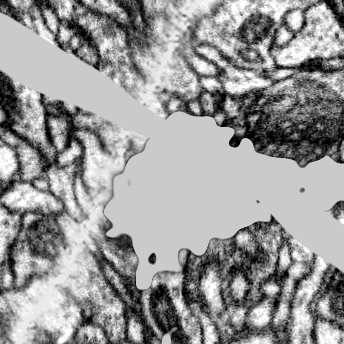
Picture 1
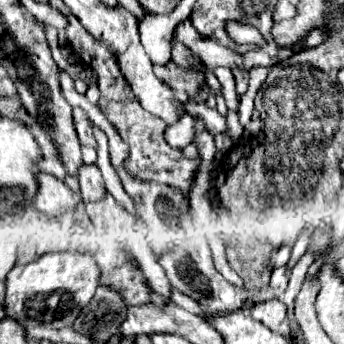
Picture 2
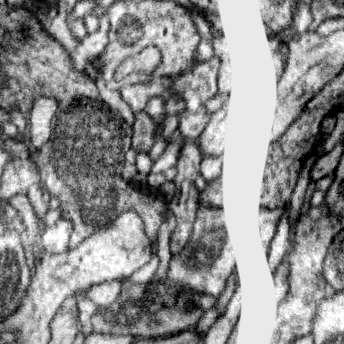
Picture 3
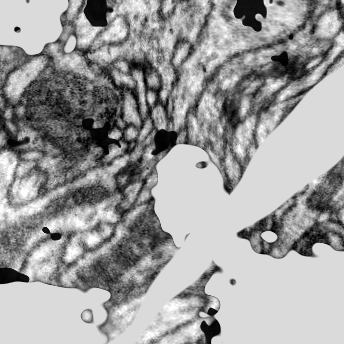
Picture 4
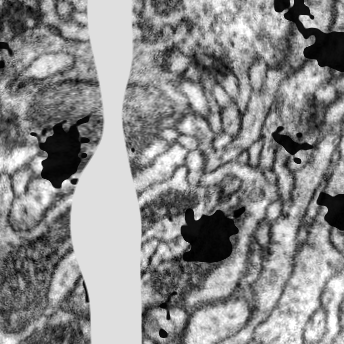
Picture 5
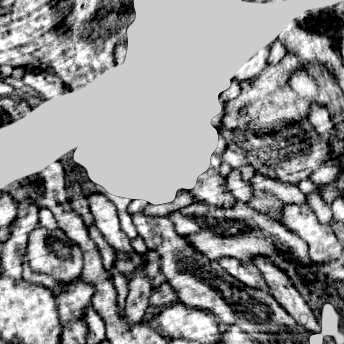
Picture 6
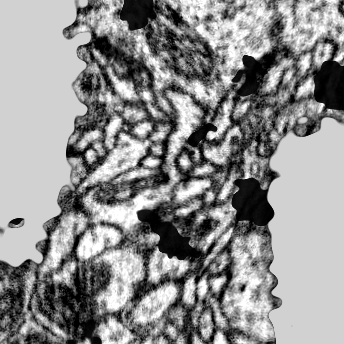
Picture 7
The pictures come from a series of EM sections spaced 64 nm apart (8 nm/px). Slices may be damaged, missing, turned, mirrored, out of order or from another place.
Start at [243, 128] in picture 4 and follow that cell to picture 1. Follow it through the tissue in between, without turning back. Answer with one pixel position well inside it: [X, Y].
[59, 131]

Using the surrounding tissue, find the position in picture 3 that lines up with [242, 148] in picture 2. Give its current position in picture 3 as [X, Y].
[146, 184]

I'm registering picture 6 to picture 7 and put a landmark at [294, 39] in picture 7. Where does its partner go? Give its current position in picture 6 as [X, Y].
[12, 55]

